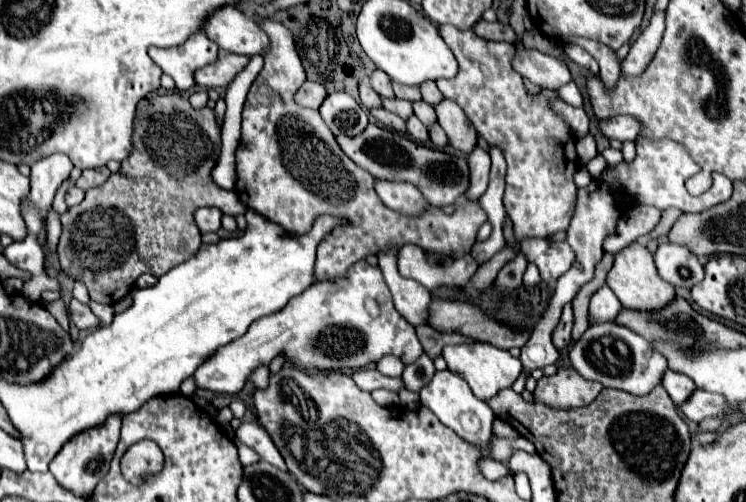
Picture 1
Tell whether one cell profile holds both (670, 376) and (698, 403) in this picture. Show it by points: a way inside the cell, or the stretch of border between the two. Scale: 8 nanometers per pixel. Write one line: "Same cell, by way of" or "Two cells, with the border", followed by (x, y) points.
Two cells, with the border (679, 408), (681, 404), (684, 404), (693, 395), (693, 392), (695, 392), (696, 389)

